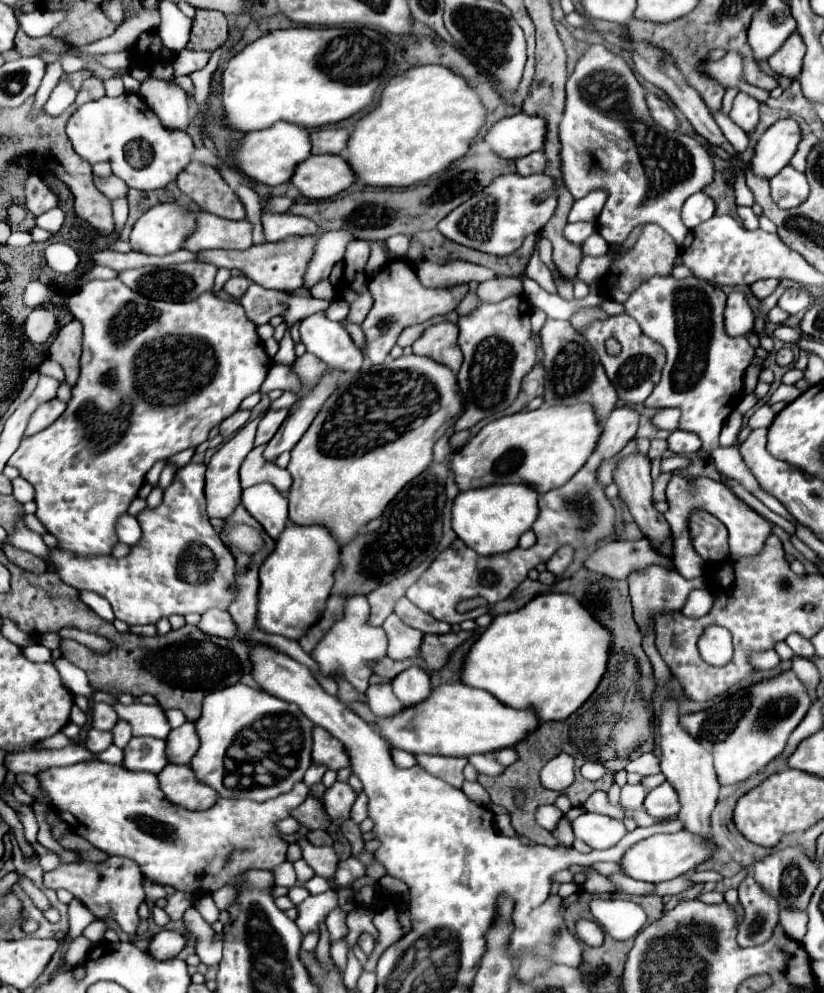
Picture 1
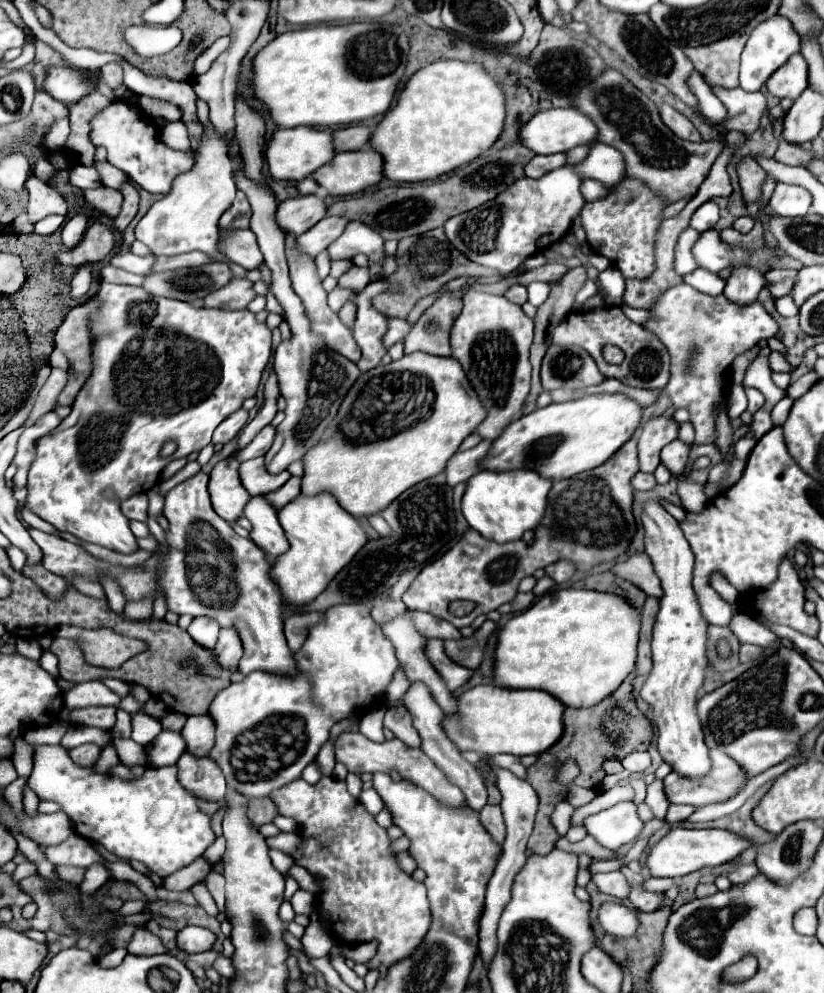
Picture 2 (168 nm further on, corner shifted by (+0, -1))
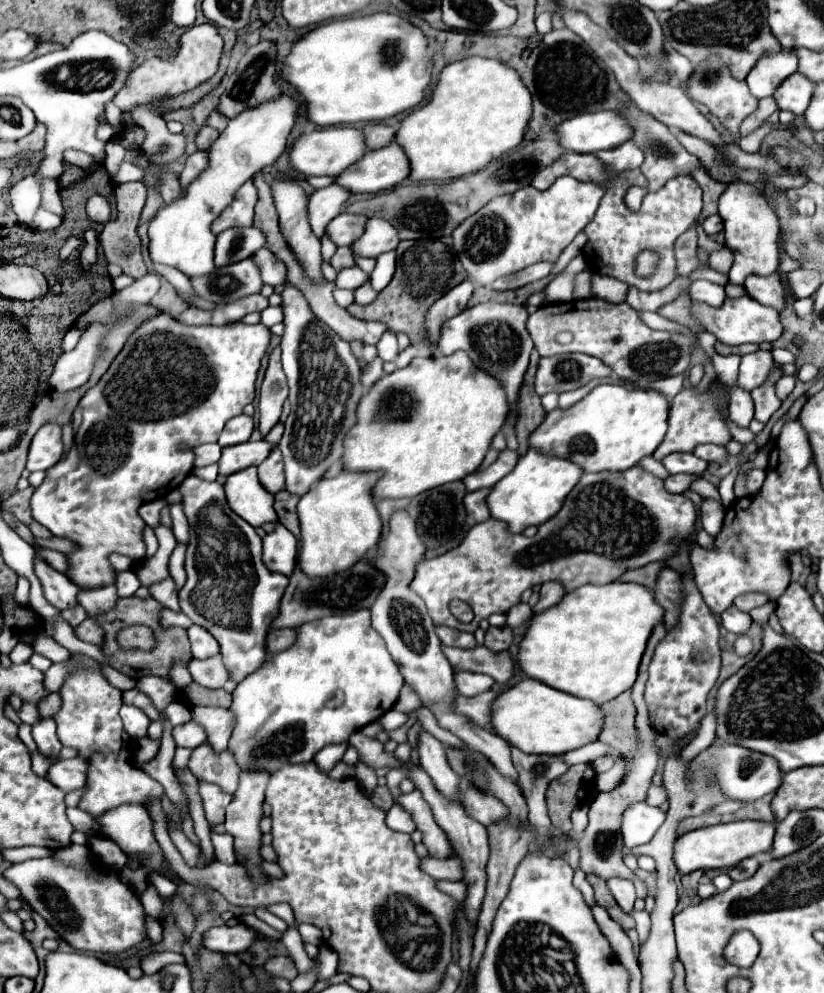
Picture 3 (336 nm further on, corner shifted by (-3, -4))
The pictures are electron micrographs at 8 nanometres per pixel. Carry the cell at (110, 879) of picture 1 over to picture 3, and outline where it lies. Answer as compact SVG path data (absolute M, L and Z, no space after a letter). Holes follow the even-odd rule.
M154 951L146 957L142 957L140 967L146 975L158 973L160 969L164 969L170 963L184 963L184 955L182 953L170 953L170 951Z

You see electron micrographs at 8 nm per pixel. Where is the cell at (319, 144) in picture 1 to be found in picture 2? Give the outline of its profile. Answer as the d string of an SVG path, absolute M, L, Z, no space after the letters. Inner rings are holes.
M359 124L359 126L341 128L335 132L335 148L337 148L337 152L359 150L369 144L369 138L371 138L371 128L367 128L367 126Z

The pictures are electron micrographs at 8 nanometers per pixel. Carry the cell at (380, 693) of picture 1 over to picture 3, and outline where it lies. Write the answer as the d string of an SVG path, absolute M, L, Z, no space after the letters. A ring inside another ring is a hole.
M420 731L416 751L418 751L420 767L432 777L436 789L450 799L458 799L460 777L448 765L444 745L436 737L432 737L428 731Z

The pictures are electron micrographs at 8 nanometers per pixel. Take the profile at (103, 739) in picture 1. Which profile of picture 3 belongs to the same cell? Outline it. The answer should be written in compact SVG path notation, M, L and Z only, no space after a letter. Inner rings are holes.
M80 757L62 759L60 763L56 761L48 769L48 781L52 781L56 787L60 787L66 793L86 785L86 775L88 775L88 761Z

